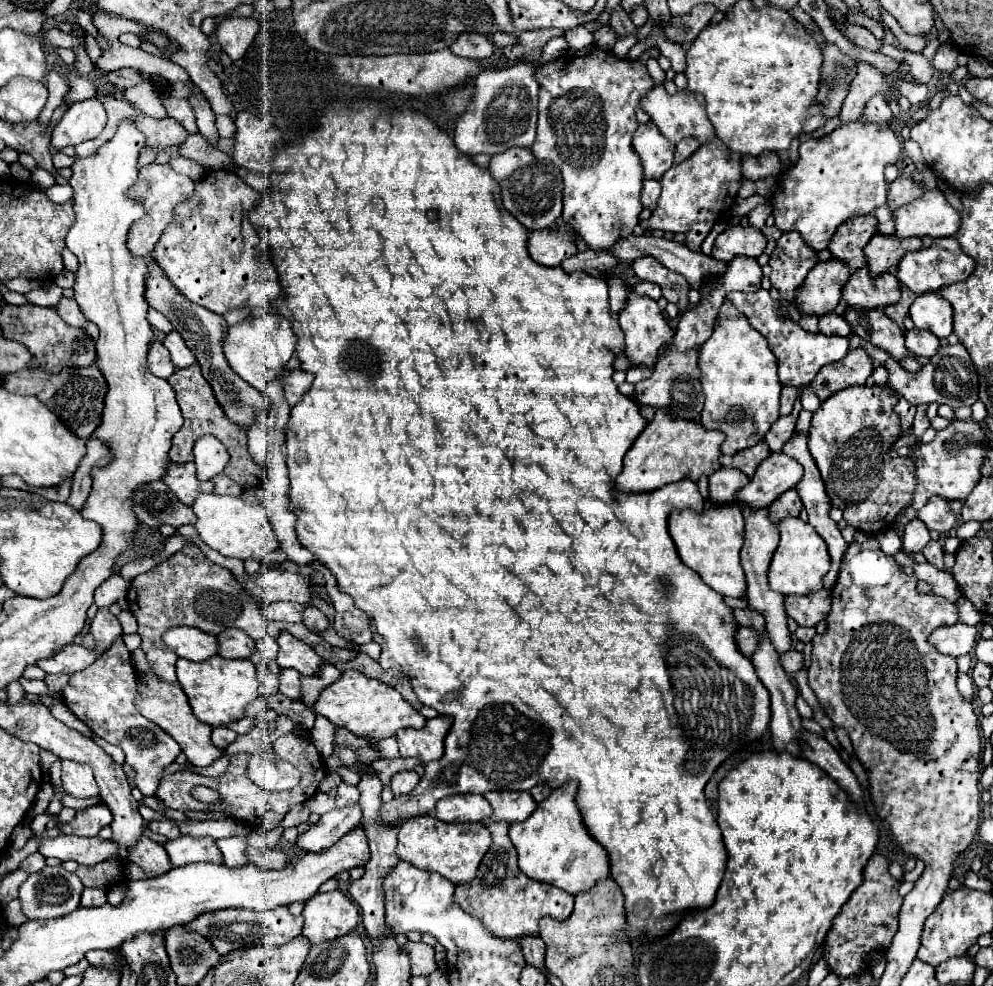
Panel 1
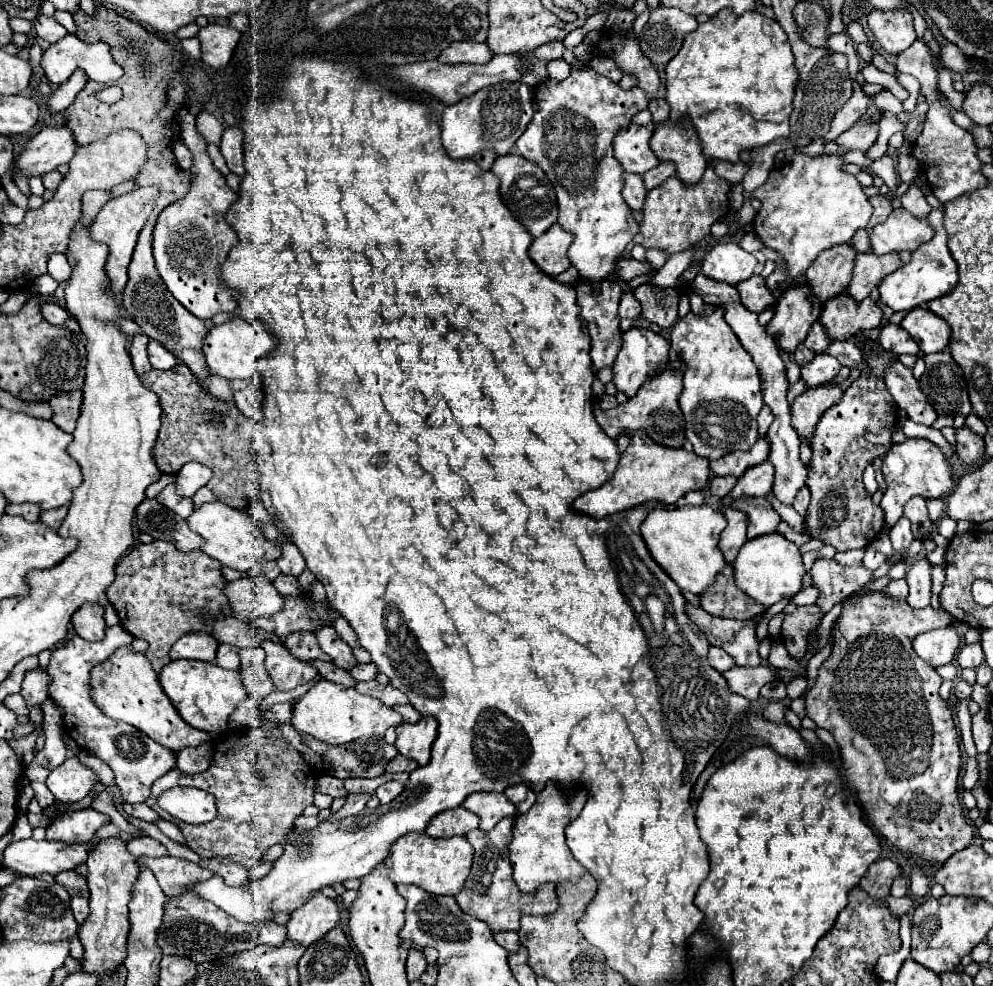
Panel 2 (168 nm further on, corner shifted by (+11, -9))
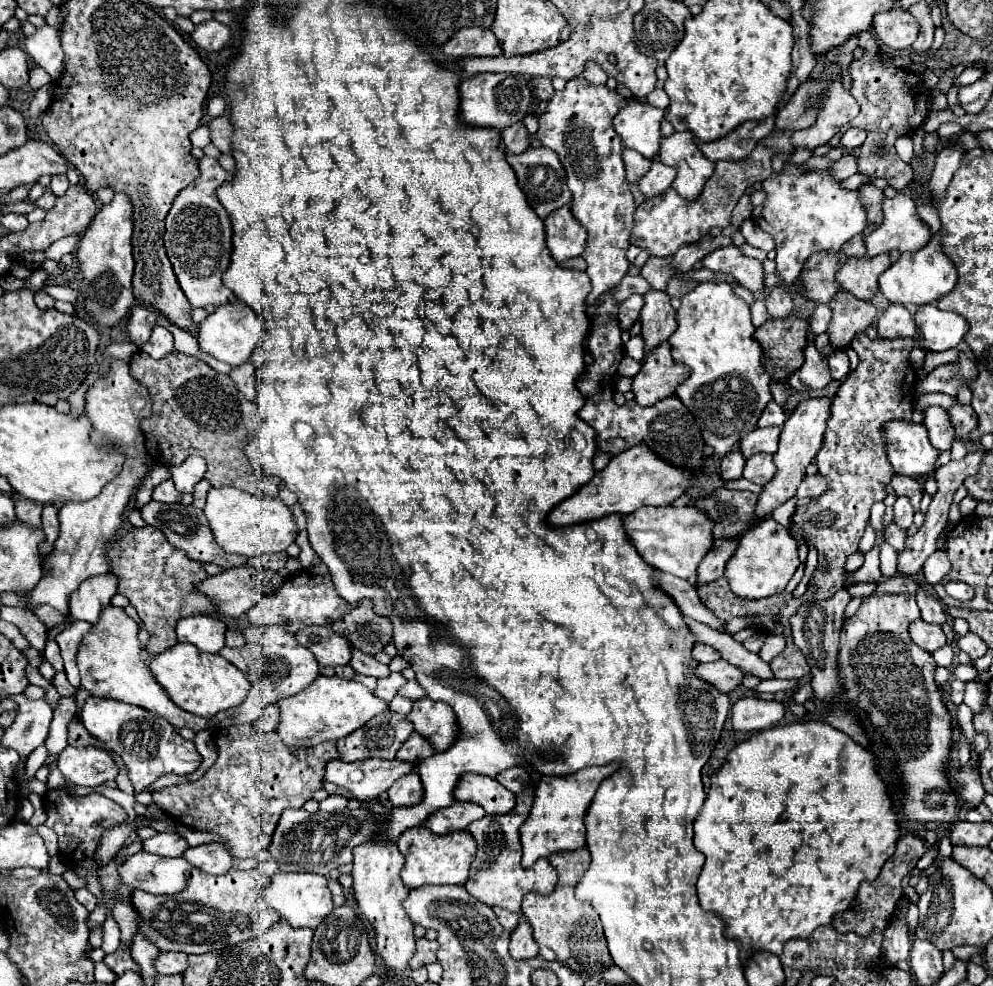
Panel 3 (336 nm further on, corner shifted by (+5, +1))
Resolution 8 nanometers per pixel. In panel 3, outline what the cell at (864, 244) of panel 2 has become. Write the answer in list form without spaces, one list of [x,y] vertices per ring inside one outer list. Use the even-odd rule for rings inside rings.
[[[863,233],[855,235],[853,239],[849,239],[845,243],[845,247],[841,247],[841,251],[847,255],[847,257],[863,257],[865,255],[865,237]]]

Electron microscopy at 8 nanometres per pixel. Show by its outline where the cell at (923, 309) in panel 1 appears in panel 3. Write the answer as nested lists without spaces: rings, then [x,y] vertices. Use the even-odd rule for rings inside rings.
[[[935,303],[917,307],[915,323],[919,335],[923,337],[923,349],[929,351],[947,351],[957,347],[969,329],[967,321],[961,315],[953,311],[941,311]]]

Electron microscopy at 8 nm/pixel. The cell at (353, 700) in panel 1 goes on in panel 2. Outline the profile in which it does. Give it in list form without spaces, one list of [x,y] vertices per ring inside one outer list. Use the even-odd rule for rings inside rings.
[[[327,679],[317,681],[303,697],[299,697],[293,703],[293,717],[291,717],[291,727],[297,733],[311,735],[329,745],[343,745],[359,737],[383,737],[391,725],[397,727],[401,723],[403,723],[401,715],[391,707],[385,707],[373,697],[361,695],[355,689],[337,685]]]

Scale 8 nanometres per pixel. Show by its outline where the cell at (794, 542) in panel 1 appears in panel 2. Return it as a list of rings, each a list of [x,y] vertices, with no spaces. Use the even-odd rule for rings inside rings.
[[[769,533],[747,541],[743,549],[739,549],[737,559],[733,561],[735,585],[765,607],[771,607],[773,603],[799,593],[803,575],[805,575],[805,567],[801,563],[801,553],[797,545],[787,541],[779,533]]]

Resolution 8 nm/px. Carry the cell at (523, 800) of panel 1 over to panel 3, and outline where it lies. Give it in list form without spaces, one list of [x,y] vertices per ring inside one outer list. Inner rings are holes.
[[[465,775],[453,795],[457,801],[479,803],[487,815],[503,815],[515,807],[515,795],[485,775]]]

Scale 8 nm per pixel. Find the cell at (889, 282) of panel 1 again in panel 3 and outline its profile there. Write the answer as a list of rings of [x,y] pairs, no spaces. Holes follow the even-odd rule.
[[[839,291],[831,299],[829,309],[833,311],[831,323],[827,327],[829,343],[841,349],[845,349],[857,333],[865,331],[877,315],[877,307],[873,303],[857,299],[847,291]]]

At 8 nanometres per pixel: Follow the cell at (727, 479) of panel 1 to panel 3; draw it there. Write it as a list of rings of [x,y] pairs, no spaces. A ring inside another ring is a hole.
[[[737,449],[731,451],[729,455],[725,455],[723,461],[721,461],[721,477],[723,477],[723,481],[739,479],[741,473],[743,473],[743,467],[745,467],[745,459]]]

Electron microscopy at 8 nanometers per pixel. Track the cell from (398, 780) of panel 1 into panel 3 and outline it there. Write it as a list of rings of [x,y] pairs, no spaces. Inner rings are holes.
[[[415,771],[403,775],[389,787],[387,793],[391,805],[413,805],[417,799],[421,799],[421,779]]]

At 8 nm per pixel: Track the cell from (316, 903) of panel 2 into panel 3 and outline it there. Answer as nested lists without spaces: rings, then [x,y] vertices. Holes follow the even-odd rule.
[[[275,873],[269,887],[263,889],[263,899],[273,907],[291,927],[317,929],[317,925],[333,911],[335,903],[331,891],[327,889],[327,879],[313,873]]]

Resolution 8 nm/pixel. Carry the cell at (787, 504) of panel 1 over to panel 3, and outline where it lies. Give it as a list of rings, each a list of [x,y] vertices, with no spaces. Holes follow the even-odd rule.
[[[719,487],[705,499],[695,501],[699,509],[705,509],[707,515],[715,521],[713,535],[715,539],[725,537],[741,537],[753,525],[757,525],[755,505],[759,495],[751,491],[735,491]]]

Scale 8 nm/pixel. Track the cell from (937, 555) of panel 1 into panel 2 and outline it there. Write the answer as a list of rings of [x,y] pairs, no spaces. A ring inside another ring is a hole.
[[[921,559],[913,563],[907,571],[907,583],[909,583],[909,595],[907,603],[913,609],[923,609],[929,605],[931,597],[931,563],[927,559]]]

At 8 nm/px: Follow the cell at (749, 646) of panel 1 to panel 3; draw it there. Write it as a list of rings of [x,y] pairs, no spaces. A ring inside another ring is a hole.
[[[697,643],[697,647],[693,649],[693,657],[695,657],[699,663],[709,663],[709,661],[717,661],[717,659],[721,659],[721,653],[715,651],[715,647]]]

